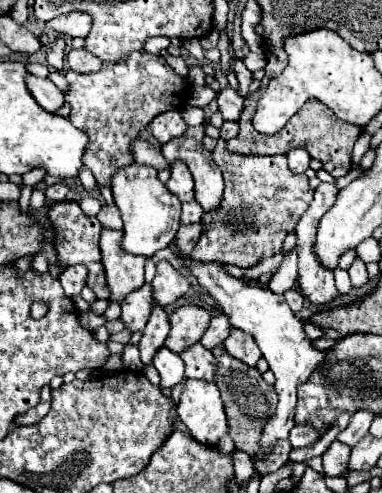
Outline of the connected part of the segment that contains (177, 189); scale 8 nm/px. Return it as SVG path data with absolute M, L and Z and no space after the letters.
M177 161L175 165L171 165L171 177L167 181L167 189L173 195L177 195L181 203L193 201L193 177L185 163Z

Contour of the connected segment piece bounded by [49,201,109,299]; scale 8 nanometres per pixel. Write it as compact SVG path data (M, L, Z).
M61 201L49 207L49 221L55 229L55 239L53 239L53 247L57 253L57 263L59 265L83 265L87 267L89 275L87 275L87 287L97 295L97 299L109 299L109 289L107 289L107 281L105 281L105 273L103 273L103 265L101 265L101 251L99 251L99 233L101 233L101 223L95 223L95 219L87 217L79 203L75 201Z

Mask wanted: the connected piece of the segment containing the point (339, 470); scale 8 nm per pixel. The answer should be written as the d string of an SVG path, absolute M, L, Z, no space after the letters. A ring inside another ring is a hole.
M333 441L331 447L323 453L323 471L325 475L343 475L347 471L349 461L349 447L341 445L339 441Z

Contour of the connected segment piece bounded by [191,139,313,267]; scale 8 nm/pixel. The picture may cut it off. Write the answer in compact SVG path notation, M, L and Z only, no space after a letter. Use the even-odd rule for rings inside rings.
M219 139L213 149L213 161L221 167L225 177L225 193L219 213L211 219L211 237L199 239L191 257L199 261L223 261L237 267L253 267L263 257L281 251L281 243L289 231L295 231L299 217L307 211L313 189L307 175L295 175L287 167L285 155L235 155L229 153L225 141Z

